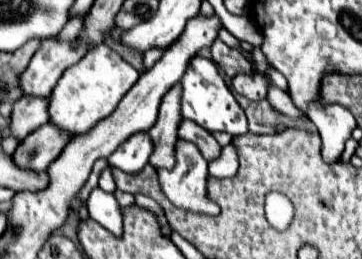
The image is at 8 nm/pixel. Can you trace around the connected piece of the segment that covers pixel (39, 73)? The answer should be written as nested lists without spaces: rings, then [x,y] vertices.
[[[57,35],[43,39],[29,67],[21,73],[23,93],[49,97],[63,71],[75,65],[85,53],[87,49],[71,49],[71,41],[63,41]]]

